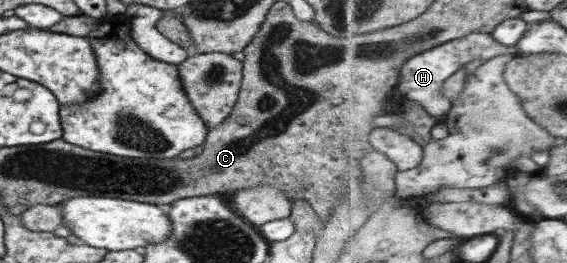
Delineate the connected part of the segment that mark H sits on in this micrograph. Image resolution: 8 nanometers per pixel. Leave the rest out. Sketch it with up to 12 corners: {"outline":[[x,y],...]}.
{"outline":[[470,33],[416,54],[397,92],[448,115],[444,83],[473,59],[514,55],[494,33]]}

